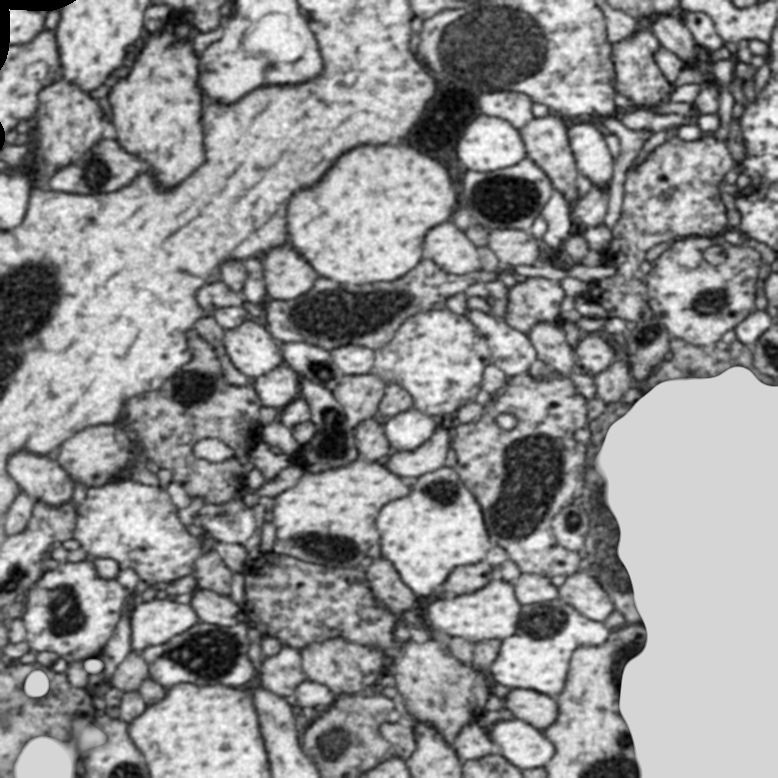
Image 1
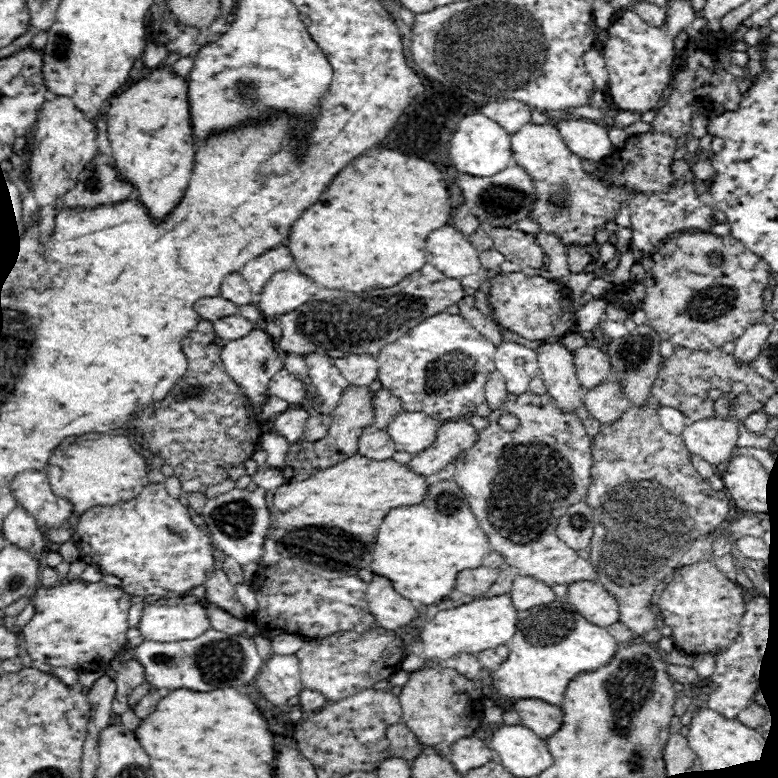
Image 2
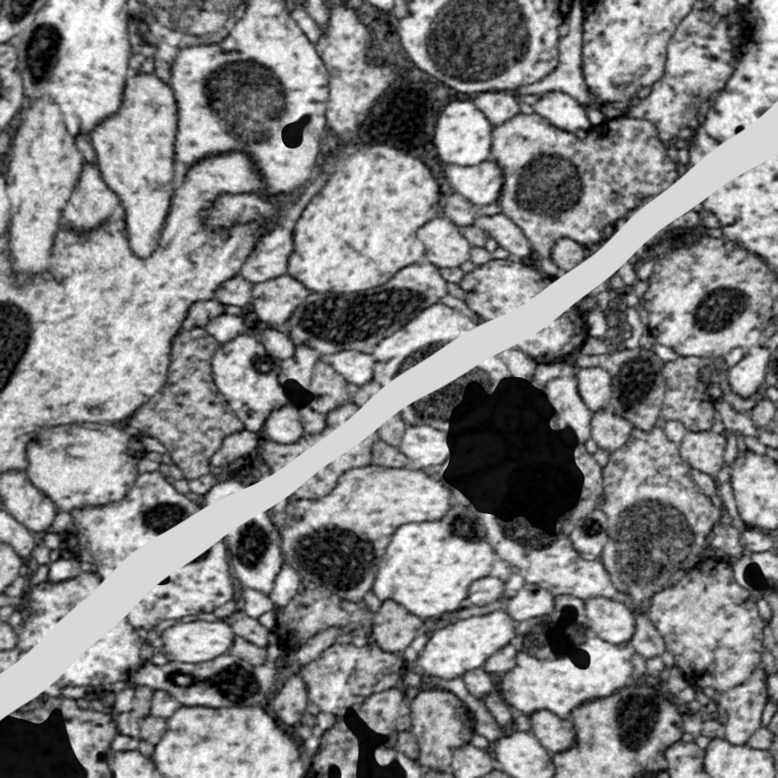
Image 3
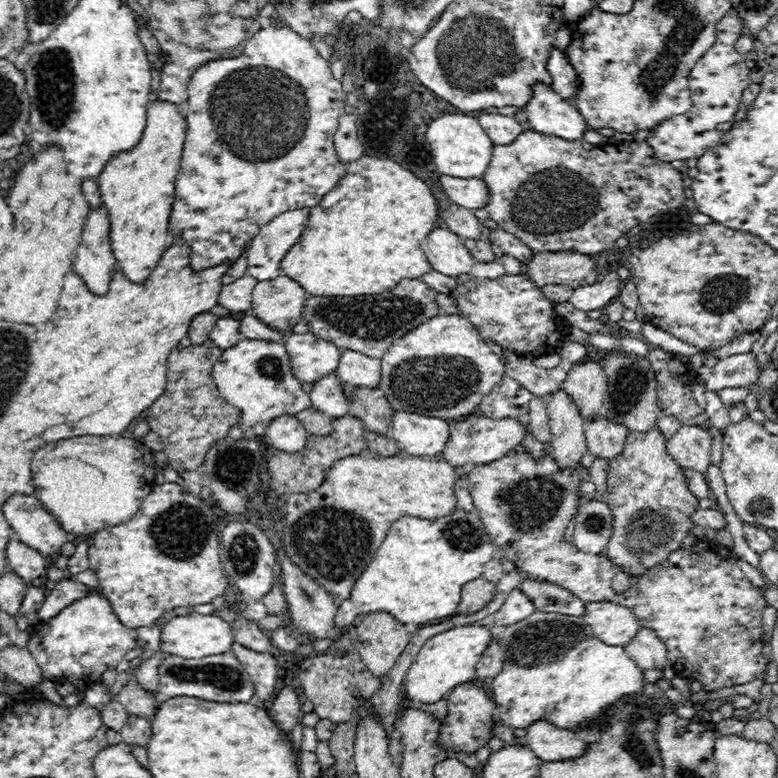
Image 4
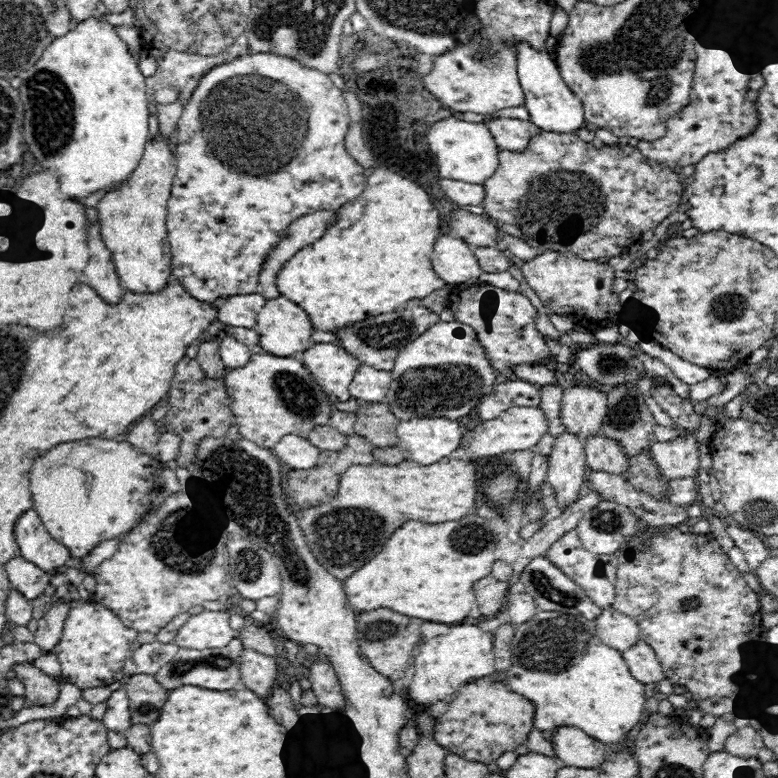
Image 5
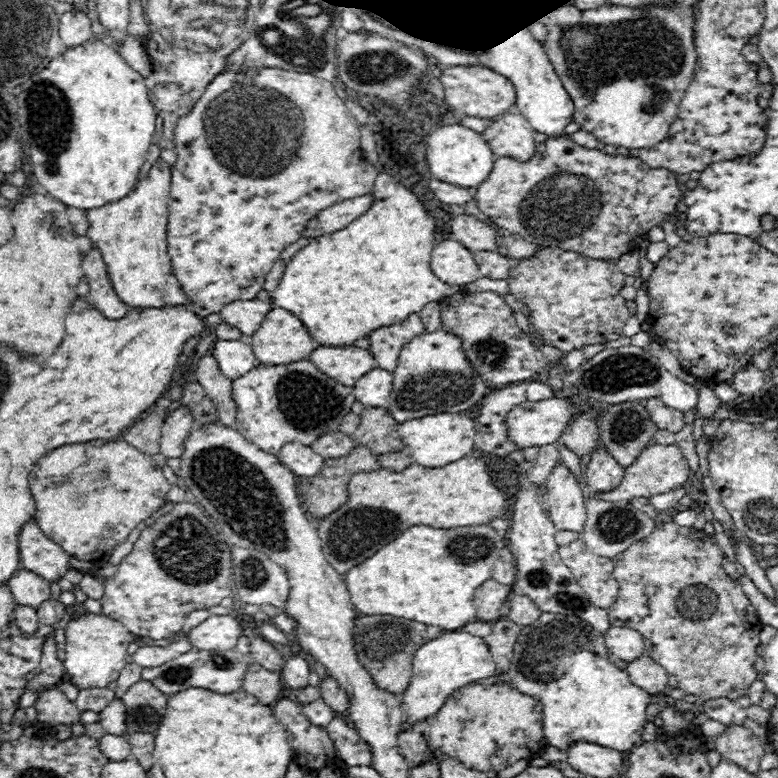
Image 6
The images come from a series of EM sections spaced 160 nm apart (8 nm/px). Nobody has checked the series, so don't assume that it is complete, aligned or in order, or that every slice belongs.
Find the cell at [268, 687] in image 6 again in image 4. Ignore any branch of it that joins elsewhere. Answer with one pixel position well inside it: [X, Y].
[262, 670]

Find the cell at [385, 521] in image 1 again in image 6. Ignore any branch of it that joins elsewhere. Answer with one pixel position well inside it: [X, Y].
[430, 576]

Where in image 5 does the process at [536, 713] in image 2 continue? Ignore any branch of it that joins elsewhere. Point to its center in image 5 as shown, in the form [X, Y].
[574, 747]

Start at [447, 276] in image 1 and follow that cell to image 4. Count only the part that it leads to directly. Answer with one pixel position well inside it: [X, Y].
[366, 326]

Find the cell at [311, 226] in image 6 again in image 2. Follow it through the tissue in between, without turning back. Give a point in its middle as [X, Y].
[258, 272]

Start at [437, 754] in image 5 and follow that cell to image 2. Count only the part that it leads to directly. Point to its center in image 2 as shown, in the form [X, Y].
[439, 705]

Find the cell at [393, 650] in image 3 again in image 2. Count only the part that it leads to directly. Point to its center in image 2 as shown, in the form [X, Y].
[392, 612]

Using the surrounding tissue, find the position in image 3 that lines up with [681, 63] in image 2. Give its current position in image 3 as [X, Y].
[667, 45]

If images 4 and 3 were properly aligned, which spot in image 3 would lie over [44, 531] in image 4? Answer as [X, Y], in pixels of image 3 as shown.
[34, 520]

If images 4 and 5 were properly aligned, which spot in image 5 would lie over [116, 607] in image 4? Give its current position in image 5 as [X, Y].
[119, 607]

